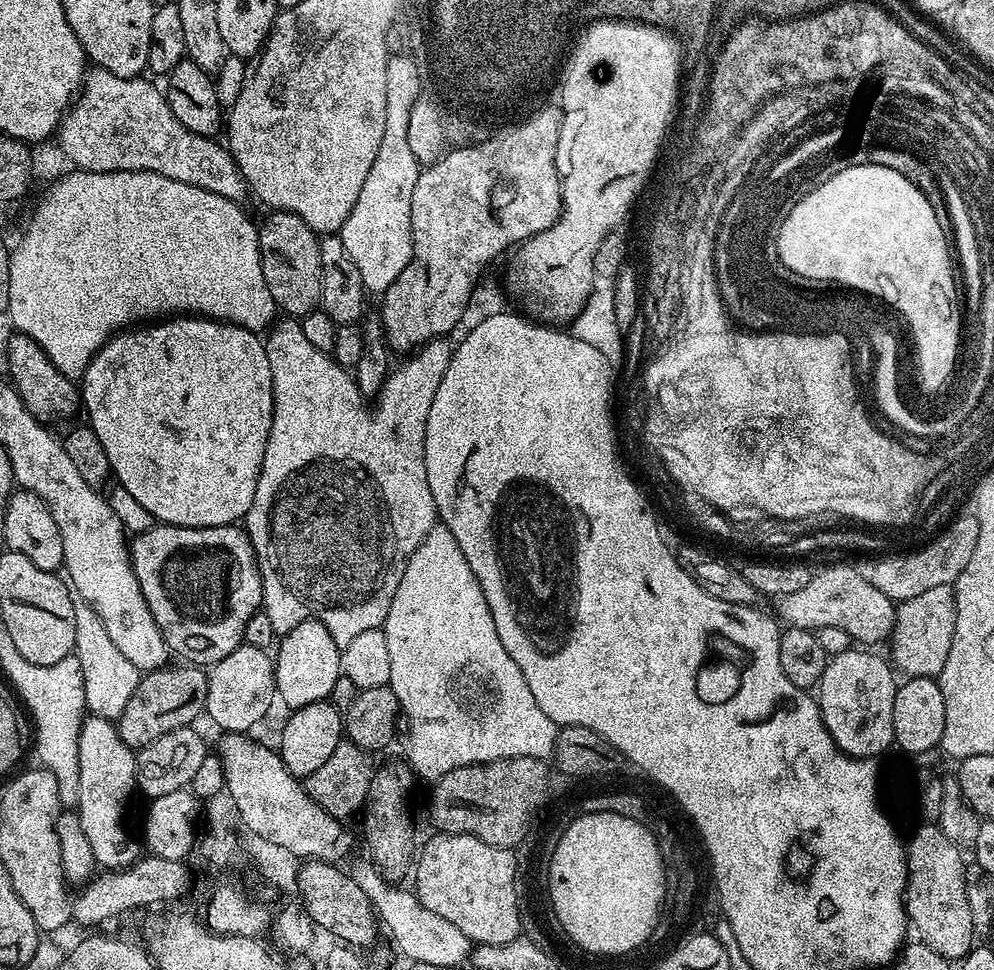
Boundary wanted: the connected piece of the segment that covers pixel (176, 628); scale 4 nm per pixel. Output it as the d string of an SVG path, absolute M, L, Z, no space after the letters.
M153 523L150 530L137 532L130 540L130 555L132 557L132 569L138 578L138 586L142 590L142 596L146 598L146 606L150 606L150 614L154 614L154 622L158 622L158 630L162 630L162 638L168 643L169 653L180 655L181 661L197 666L211 666L217 664L226 654L233 652L239 644L245 643L244 631L247 623L253 615L261 611L264 602L264 583L260 577L260 567L256 561L256 555L252 549L252 543L247 531L236 524L226 526L214 526L213 528L183 528L177 524Z

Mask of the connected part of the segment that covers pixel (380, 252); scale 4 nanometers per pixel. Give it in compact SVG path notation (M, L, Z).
M391 55L386 72L385 133L358 201L338 233L342 246L346 246L346 254L350 254L354 266L358 266L358 274L362 274L362 282L369 293L382 294L387 290L412 257L411 195L422 170L411 153L407 127L410 110L419 101L420 86L422 90L422 74L417 70L415 59L411 55Z

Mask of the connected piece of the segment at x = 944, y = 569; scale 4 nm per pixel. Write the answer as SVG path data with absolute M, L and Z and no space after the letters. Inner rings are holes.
M965 514L955 517L955 520L943 529L935 538L928 540L915 550L903 554L888 554L873 566L870 579L882 594L886 594L893 602L909 600L934 586L954 585L965 570L970 556L975 550L972 545L972 524L976 518L968 518Z

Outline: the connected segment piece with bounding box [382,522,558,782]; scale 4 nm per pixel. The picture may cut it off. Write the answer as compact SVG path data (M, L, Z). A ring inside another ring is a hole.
M437 522L430 530L430 534L426 534L426 538L422 538L418 550L414 550L414 554L410 554L410 562L406 562L402 582L398 582L398 590L394 593L394 602L390 602L390 614L386 614L382 631L386 634L386 646L390 650L390 682L388 687L394 690L394 694L398 698L403 719L405 721L408 719L408 756L406 755L406 762L412 767L412 771L416 773L421 781L435 782L441 780L443 776L450 774L450 770L458 770L462 766L474 766L475 764L494 762L502 758L538 758L539 760L547 761L555 753L558 725L542 711L542 706L538 706L538 701L534 699L534 694L530 694L530 686L526 686L526 678L522 678L522 670L518 670L518 665L514 663L514 658L510 658L510 654L506 654L506 646L502 646L502 638L498 638L498 630L494 626L494 618L490 614L490 606L486 602L486 594L482 594L482 586L478 586L478 578L474 578L474 570L470 570L470 562L466 562L466 554L462 554L462 546L458 546L458 542L454 542L454 534L450 534L450 530L446 525Z

